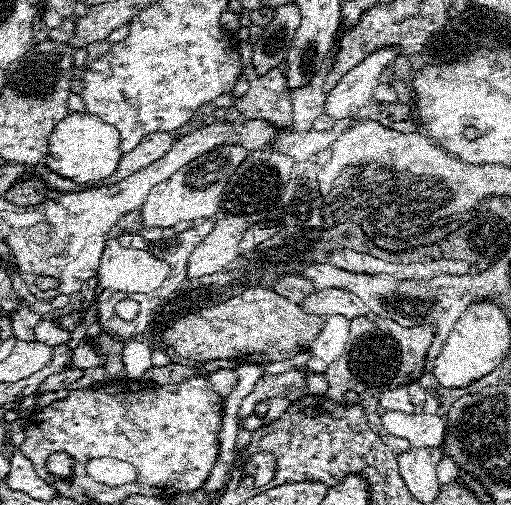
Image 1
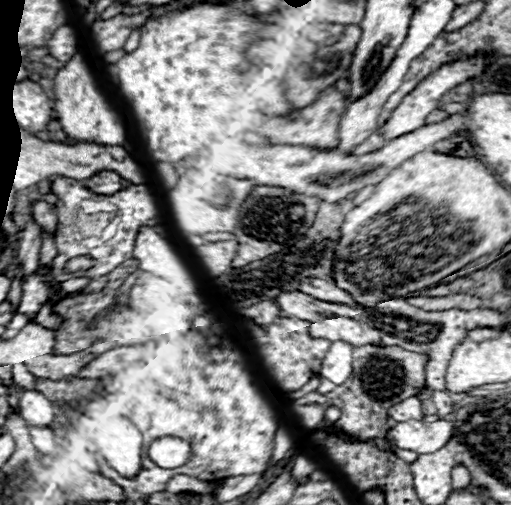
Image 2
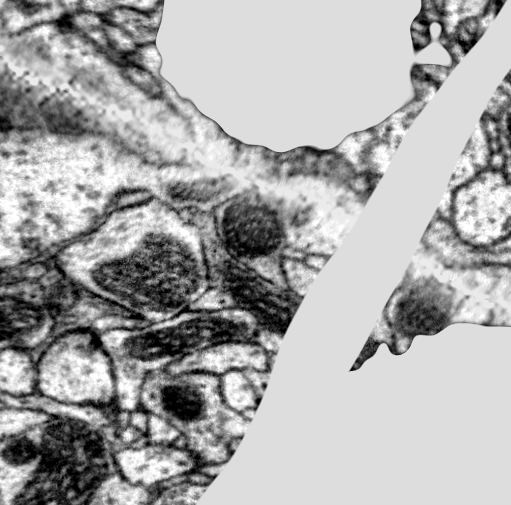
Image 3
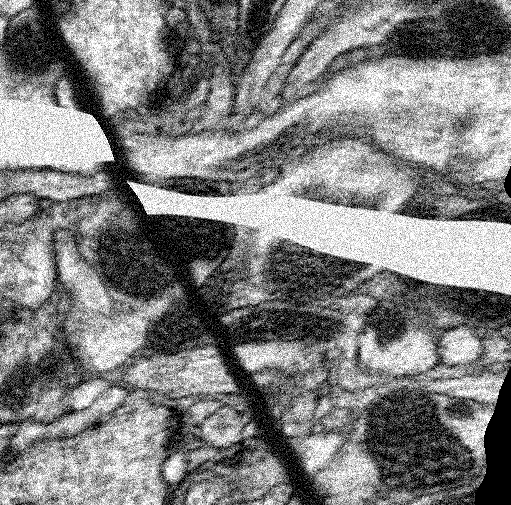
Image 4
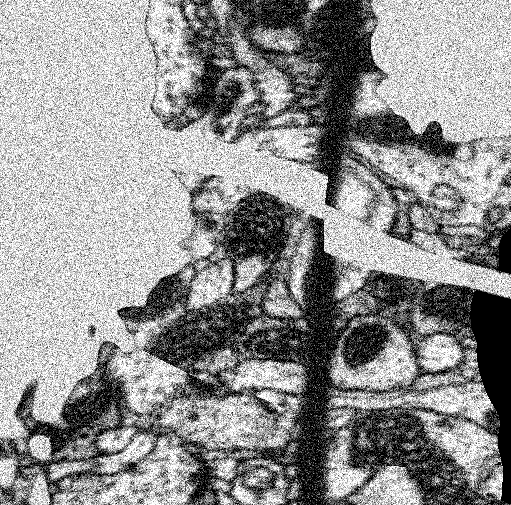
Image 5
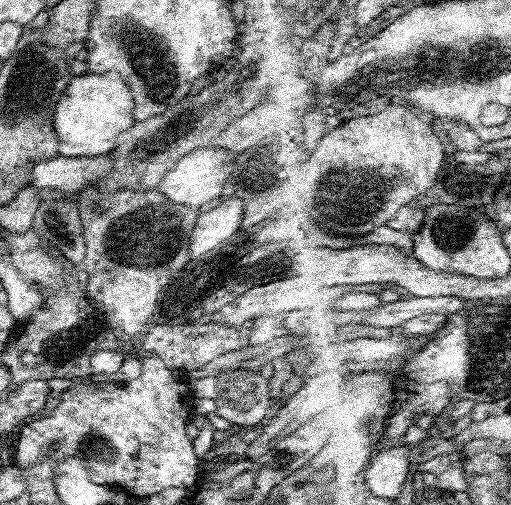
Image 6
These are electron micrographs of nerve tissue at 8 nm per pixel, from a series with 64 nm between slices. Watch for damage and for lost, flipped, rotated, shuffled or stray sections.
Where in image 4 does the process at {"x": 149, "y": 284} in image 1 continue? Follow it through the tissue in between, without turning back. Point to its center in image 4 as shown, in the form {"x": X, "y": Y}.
{"x": 76, "y": 274}

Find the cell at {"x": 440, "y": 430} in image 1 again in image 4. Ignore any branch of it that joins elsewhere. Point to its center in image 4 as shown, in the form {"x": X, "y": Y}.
{"x": 310, "y": 456}

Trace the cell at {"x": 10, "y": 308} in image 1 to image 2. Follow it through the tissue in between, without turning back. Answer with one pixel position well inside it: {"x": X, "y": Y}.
{"x": 28, "y": 252}

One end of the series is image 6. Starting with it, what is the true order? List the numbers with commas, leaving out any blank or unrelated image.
6, 5, 4, 3, 2, 1

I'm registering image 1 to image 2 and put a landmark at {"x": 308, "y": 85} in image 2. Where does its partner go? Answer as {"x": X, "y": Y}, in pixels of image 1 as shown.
{"x": 261, "y": 66}

